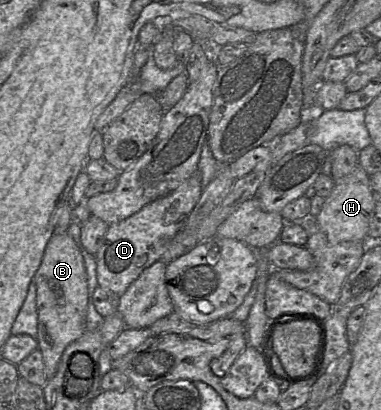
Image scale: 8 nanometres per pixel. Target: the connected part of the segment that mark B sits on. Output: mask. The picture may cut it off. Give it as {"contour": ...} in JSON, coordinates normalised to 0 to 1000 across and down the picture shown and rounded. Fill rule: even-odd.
{"contour":[[[178,566],[136,571],[129,583],[89,685],[100,768],[100,851],[110,861],[115,912],[131,924],[147,910],[168,851],[226,805],[231,698],[220,632]]]}

